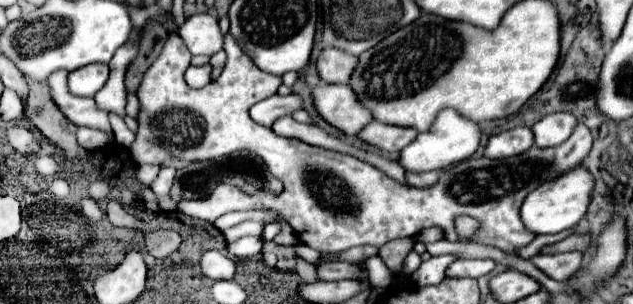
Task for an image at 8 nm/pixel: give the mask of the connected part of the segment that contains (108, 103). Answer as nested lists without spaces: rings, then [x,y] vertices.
[[[138,43],[132,45],[122,45],[116,53],[114,59],[108,63],[110,67],[110,77],[106,85],[96,93],[96,103],[104,111],[112,111],[120,117],[126,117],[126,89],[124,89],[124,73],[128,63],[136,57]]]

